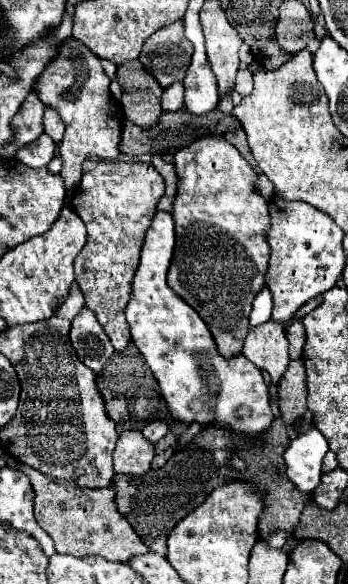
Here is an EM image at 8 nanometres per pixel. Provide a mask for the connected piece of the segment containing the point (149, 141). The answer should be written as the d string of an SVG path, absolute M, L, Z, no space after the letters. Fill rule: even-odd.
M219 108L207 112L207 114L191 114L187 110L179 110L179 112L163 112L161 120L157 126L149 128L149 130L139 130L139 126L135 126L133 122L123 122L123 152L129 156L141 156L141 154L157 154L157 156L165 156L165 154L175 154L179 152L183 146L189 146L191 142L203 138L203 136L221 136L225 138L229 144L233 144L241 156L255 166L255 158L251 154L251 148L247 146L247 136L245 130L241 128L241 122L235 116L227 116L223 114Z

